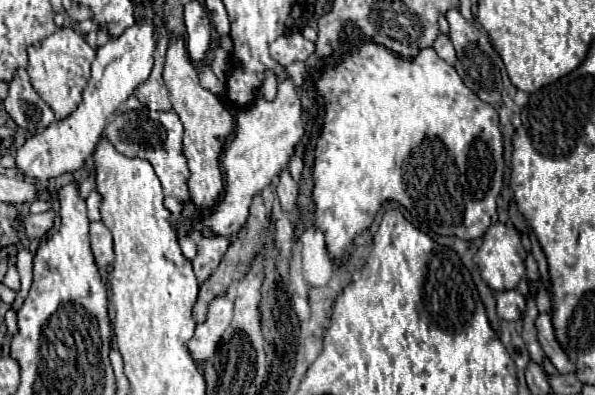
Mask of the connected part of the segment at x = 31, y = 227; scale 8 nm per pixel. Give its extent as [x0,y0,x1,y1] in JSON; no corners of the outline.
[21,210,55,238]

